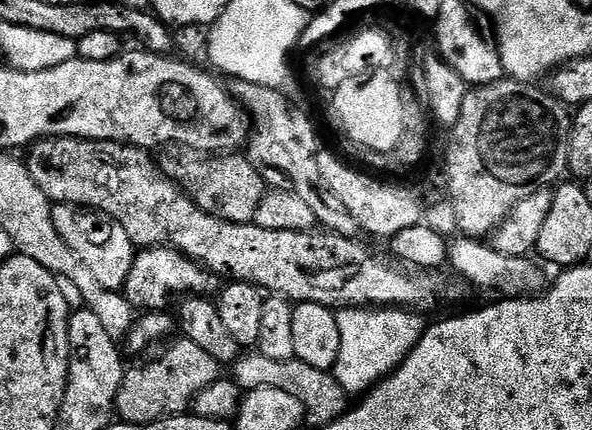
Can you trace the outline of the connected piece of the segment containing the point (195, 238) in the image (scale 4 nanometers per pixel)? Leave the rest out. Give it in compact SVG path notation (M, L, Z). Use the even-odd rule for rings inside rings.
M42 138L28 147L27 165L35 184L53 204L68 204L74 208L90 206L102 210L112 221L127 232L134 247L169 246L197 262L210 274L221 280L251 282L262 291L273 296L298 302L323 304L330 308L400 308L410 312L433 310L444 298L449 298L453 290L436 282L433 276L425 276L420 282L412 278L404 269L396 265L388 266L381 258L376 258L357 238L348 238L332 233L324 228L305 231L271 231L259 228L253 222L228 222L219 220L189 199L176 181L161 178L157 166L150 155L139 146L123 142L96 142L90 138Z

